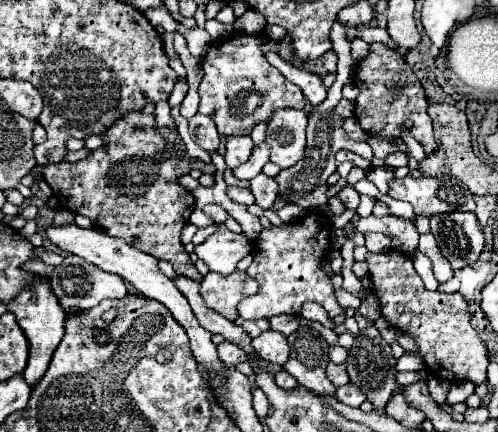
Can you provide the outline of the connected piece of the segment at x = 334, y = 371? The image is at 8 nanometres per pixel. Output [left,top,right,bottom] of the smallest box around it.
[325,363,349,387]

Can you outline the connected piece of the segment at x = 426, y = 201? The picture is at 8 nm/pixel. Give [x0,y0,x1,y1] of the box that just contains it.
[389,177,475,215]

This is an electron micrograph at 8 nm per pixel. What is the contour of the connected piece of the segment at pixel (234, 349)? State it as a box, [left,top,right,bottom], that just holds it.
[217,341,247,365]

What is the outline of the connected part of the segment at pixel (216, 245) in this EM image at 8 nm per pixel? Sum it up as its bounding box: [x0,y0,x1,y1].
[195,223,253,275]

